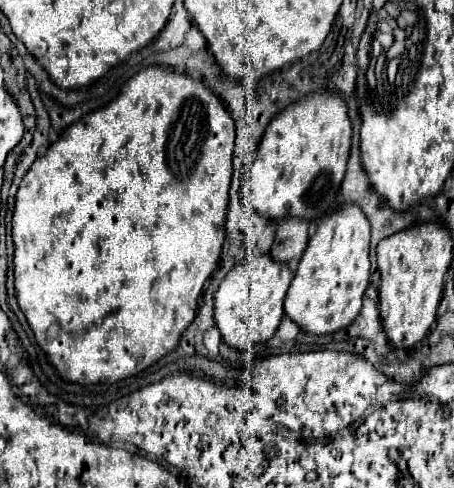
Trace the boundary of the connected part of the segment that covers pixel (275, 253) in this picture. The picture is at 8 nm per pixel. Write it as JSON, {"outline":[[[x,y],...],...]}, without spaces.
{"outline":[[[283,218],[277,222],[275,242],[271,246],[271,258],[279,262],[299,260],[303,250],[307,248],[307,222],[301,218]]]}

